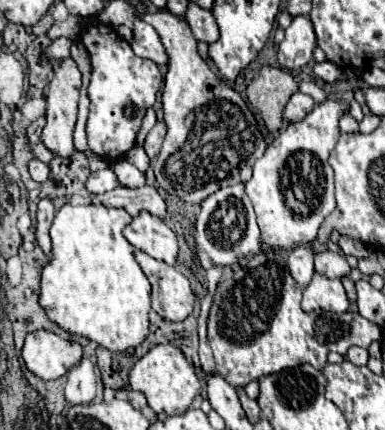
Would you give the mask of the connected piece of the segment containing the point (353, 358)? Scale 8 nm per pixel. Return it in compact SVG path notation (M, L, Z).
M350 347L346 359L354 365L366 365L368 363L368 351L362 349L362 347Z

